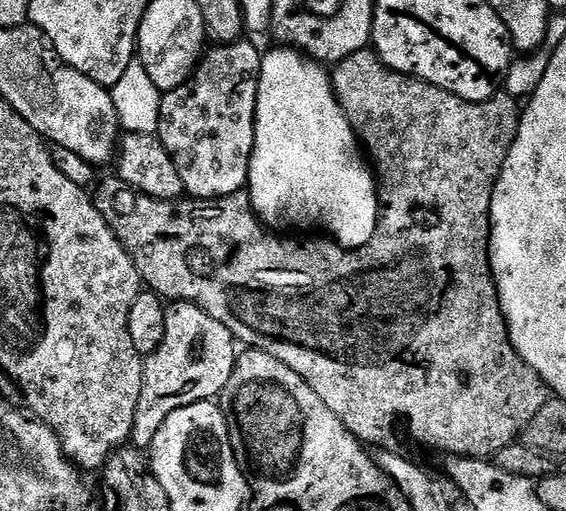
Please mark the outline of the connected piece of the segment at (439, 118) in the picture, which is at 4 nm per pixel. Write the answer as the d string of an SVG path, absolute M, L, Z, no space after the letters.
M365 49L358 53L350 53L350 57L346 57L341 63L337 63L331 68L330 74L332 76L332 92L336 95L336 100L342 109L342 113L348 118L353 131L355 131L357 140L362 144L363 150L366 152L367 158L374 168L374 178L378 184L380 213L376 220L374 237L370 237L370 241L366 245L349 249L347 247L341 247L339 243L328 237L296 237L300 239L283 239L283 237L280 236L283 234L273 233L261 223L260 218L258 218L255 211L252 210L252 196L248 194L247 190L242 190L238 193L230 193L230 197L218 197L217 199L193 199L191 197L184 197L177 201L174 199L155 199L149 195L139 194L131 189L119 189L120 191L112 192L108 187L98 188L99 186L97 186L94 191L94 202L96 207L99 211L104 212L104 219L108 223L108 228L115 233L118 237L118 241L126 249L126 253L134 261L143 286L147 288L147 290L156 292L156 294L165 301L184 300L193 303L194 306L201 307L210 317L214 317L215 320L226 325L236 341L242 340L243 335L248 331L248 336L245 337L243 346L253 351L270 353L270 357L278 357L278 361L282 361L282 365L290 365L290 369L294 369L294 373L298 373L298 377L302 377L302 381L306 381L306 385L310 385L310 389L314 389L314 393L318 393L318 397L322 397L322 401L326 401L326 406L330 408L330 413L337 415L342 421L342 425L346 425L348 432L351 433L355 439L360 440L361 444L387 444L384 442L391 437L392 426L395 425L396 419L401 419L401 421L408 426L409 433L424 447L433 447L436 451L445 451L445 456L448 457L491 460L499 451L506 449L506 445L517 442L517 440L523 436L526 425L530 425L530 421L534 421L538 409L542 409L542 405L546 405L546 401L550 397L548 386L540 380L538 373L534 373L534 369L530 369L530 365L524 363L524 358L514 349L512 339L508 336L508 322L504 319L504 314L500 308L500 298L498 297L496 282L492 276L492 257L490 254L490 244L492 241L492 198L494 197L494 189L496 188L498 177L506 165L506 157L510 153L510 149L516 140L516 134L520 128L520 117L522 112L518 109L516 98L507 93L497 93L493 99L487 99L481 103L471 103L462 97L458 97L454 93L450 93L446 89L435 87L426 81L417 79L415 75L403 75L397 71L391 71L388 66L377 57L375 50L372 49Z

